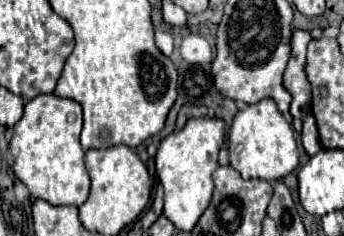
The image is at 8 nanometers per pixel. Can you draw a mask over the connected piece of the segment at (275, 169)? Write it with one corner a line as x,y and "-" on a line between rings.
262,98
258,104
250,104
240,110
232,120
228,132
230,166
234,166
244,180
280,180
299,165
300,150
294,134
292,124
282,116
276,102
272,98

